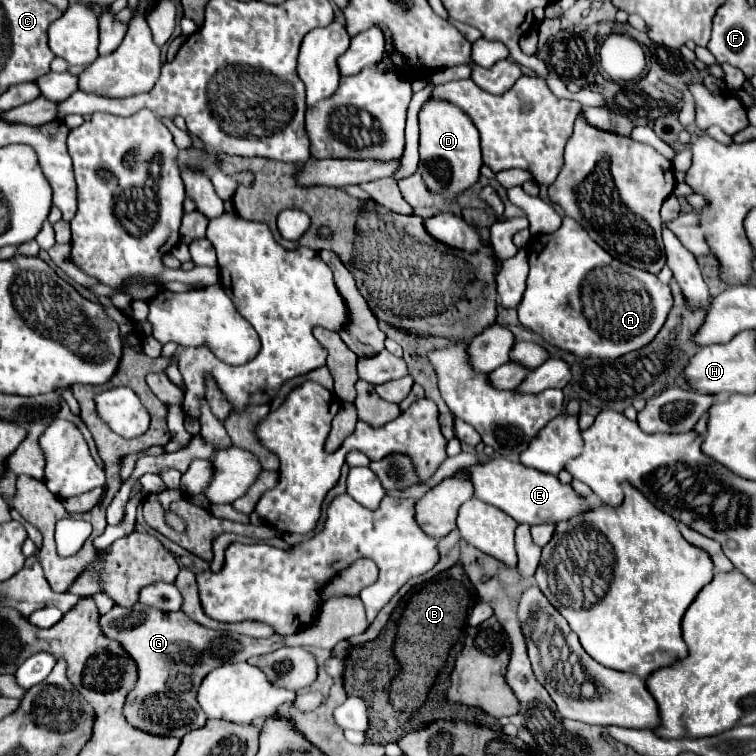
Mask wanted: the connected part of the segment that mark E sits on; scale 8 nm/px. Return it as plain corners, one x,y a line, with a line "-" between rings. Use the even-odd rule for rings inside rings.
504,458
490,460
470,468
470,478
474,484
474,496
486,504
492,504
506,514
510,514
518,524
558,524
562,520
570,520
578,512
586,512
594,508
588,500
574,492
570,484
562,484
558,476
542,474
534,468
526,468
520,462
510,462

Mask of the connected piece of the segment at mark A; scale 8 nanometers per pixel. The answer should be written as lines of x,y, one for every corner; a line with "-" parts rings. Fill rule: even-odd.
570,216
562,218
562,226
556,232
532,236
526,250
530,276
528,288
518,306
518,318
526,328
538,332
548,344
554,344
580,358
618,358
626,352
646,346
666,322
668,310
672,308
672,294
668,284
662,284
650,272
636,270
612,258

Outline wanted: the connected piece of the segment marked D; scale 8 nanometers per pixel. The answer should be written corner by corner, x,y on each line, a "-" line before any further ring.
428,98
420,112
420,164
418,170
430,192
442,194
444,198
452,200
462,190
470,188
478,176
482,166
482,152
480,152
480,136
470,120
456,104
448,104
442,98

